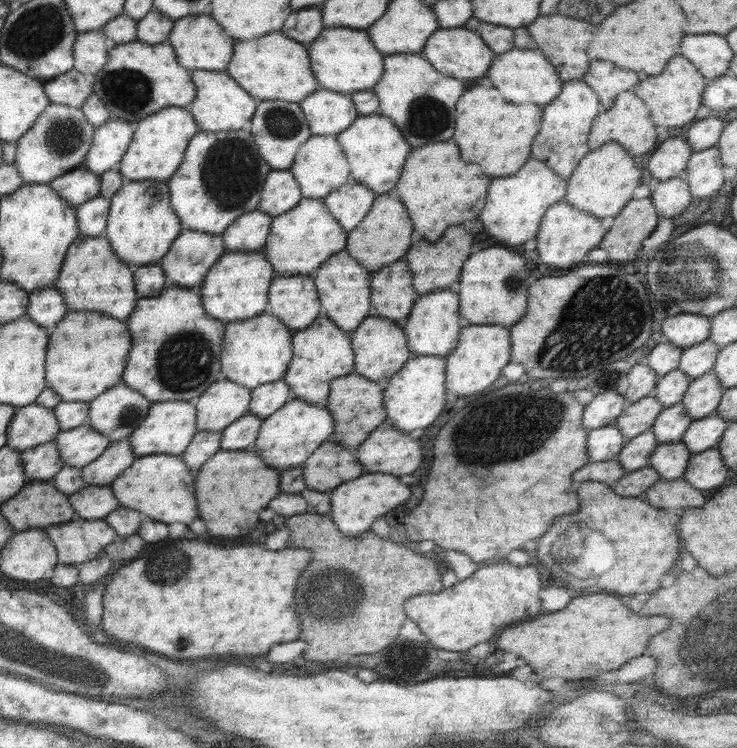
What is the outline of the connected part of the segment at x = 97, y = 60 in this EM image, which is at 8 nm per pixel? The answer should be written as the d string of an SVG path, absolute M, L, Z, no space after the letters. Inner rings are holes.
M102 30L79 33L73 44L73 69L80 74L100 72L108 60L110 47L110 40Z

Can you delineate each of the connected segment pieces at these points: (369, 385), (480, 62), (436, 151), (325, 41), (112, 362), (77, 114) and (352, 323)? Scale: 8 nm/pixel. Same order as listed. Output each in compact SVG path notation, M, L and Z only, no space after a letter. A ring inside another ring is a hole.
M352 373L330 381L330 392L326 408L332 413L335 420L334 432L327 438L346 448L360 446L374 429L382 426L387 414L383 405L383 389L377 382Z
M464 26L451 29L439 28L428 37L420 54L438 72L461 81L485 76L496 55L480 36Z
M434 142L410 152L400 182L390 191L390 195L394 192L408 208L414 232L428 242L436 242L448 226L478 218L486 202L490 180L490 176L482 174L480 166L460 158L458 146L454 142Z
M323 27L308 49L311 69L322 89L345 95L370 91L384 74L385 55L375 48L366 30Z
M67 311L49 333L50 340L45 356L45 379L48 388L52 388L64 402L90 403L100 393L122 382L122 372L126 368L133 343L132 335L124 322L92 311Z
M50 103L42 114L34 121L34 124L15 142L16 155L14 166L17 168L20 178L26 185L40 184L49 185L50 182L62 175L70 173L78 168L86 168L86 154L90 151L95 126L88 122L87 116L78 107Z
M340 251L334 258L328 258L313 276L321 302L321 314L326 315L339 329L352 332L371 312L370 272L348 253Z

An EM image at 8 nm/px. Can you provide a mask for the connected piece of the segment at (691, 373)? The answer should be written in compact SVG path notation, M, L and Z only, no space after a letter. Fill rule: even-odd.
M708 340L697 345L690 346L682 353L678 370L684 372L692 379L697 379L704 373L713 370L721 347Z

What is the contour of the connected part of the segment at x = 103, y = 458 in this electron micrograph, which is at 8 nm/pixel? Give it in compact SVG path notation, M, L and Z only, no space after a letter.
M129 439L111 441L94 462L81 468L86 485L109 486L136 458Z

